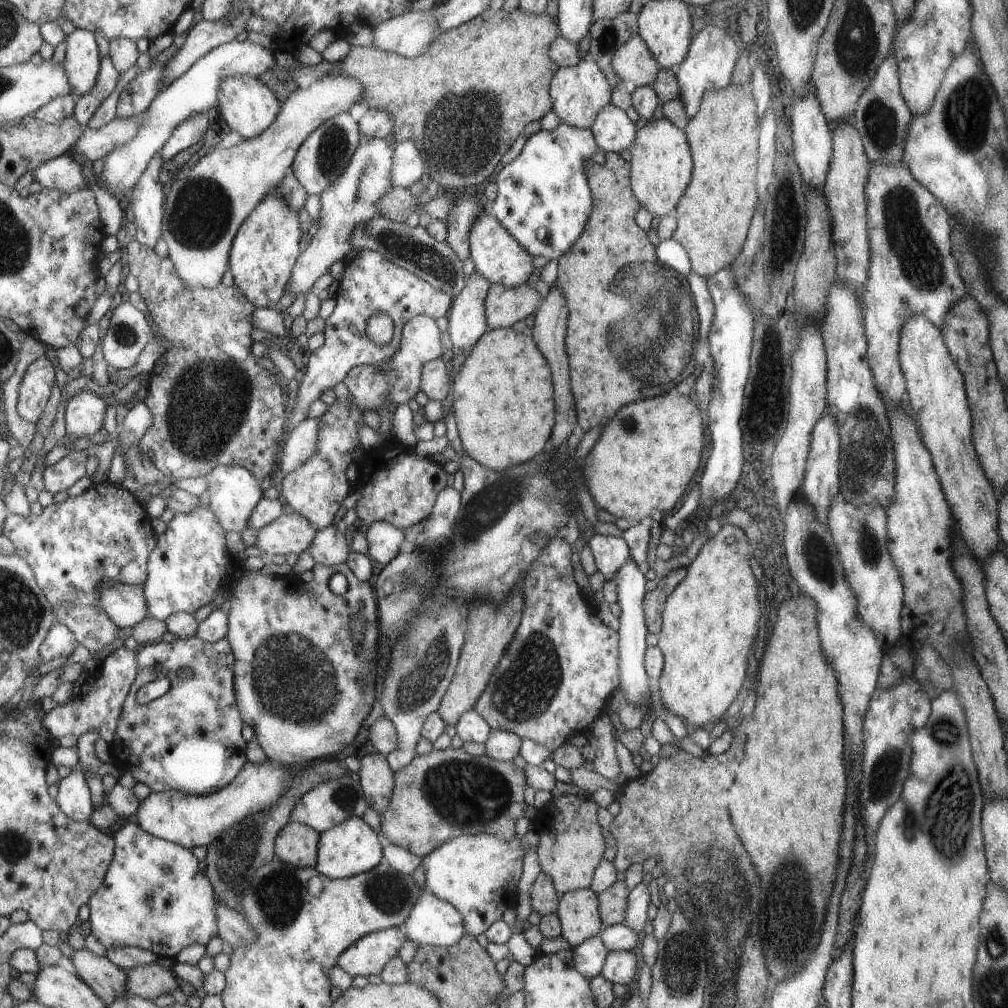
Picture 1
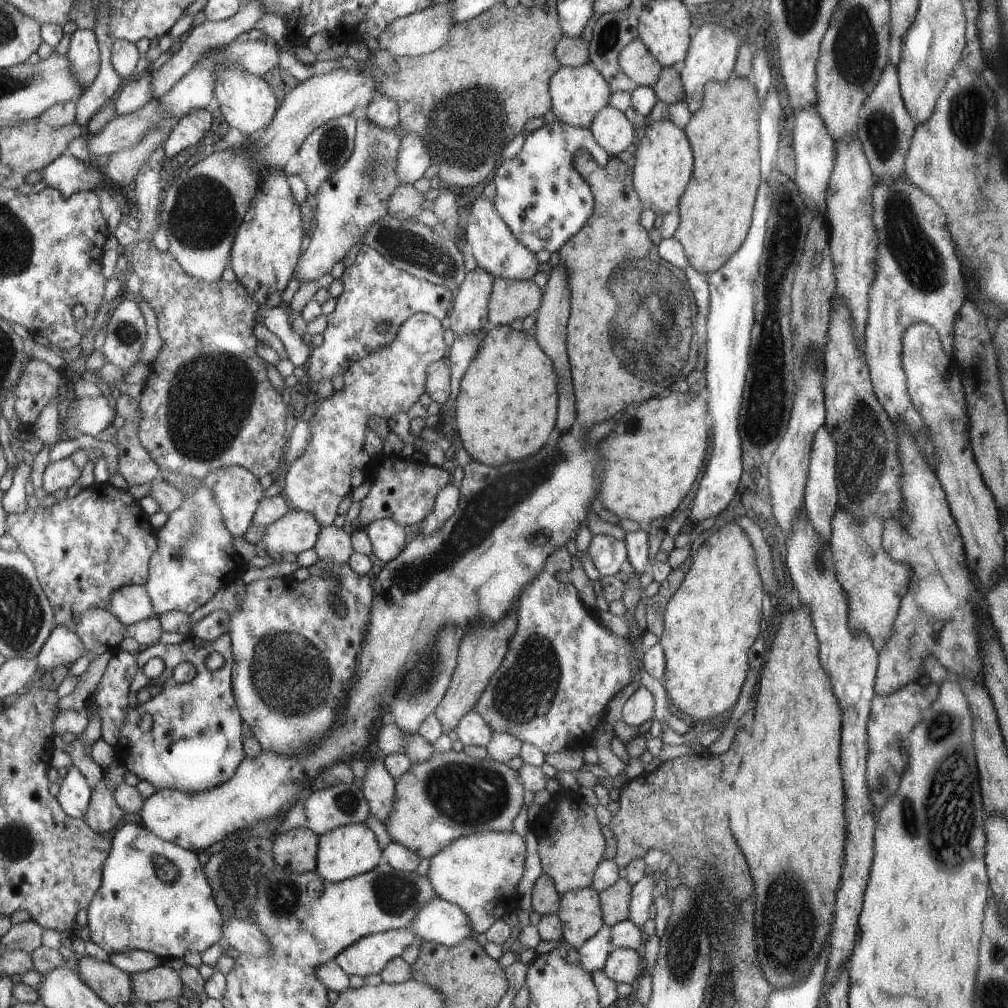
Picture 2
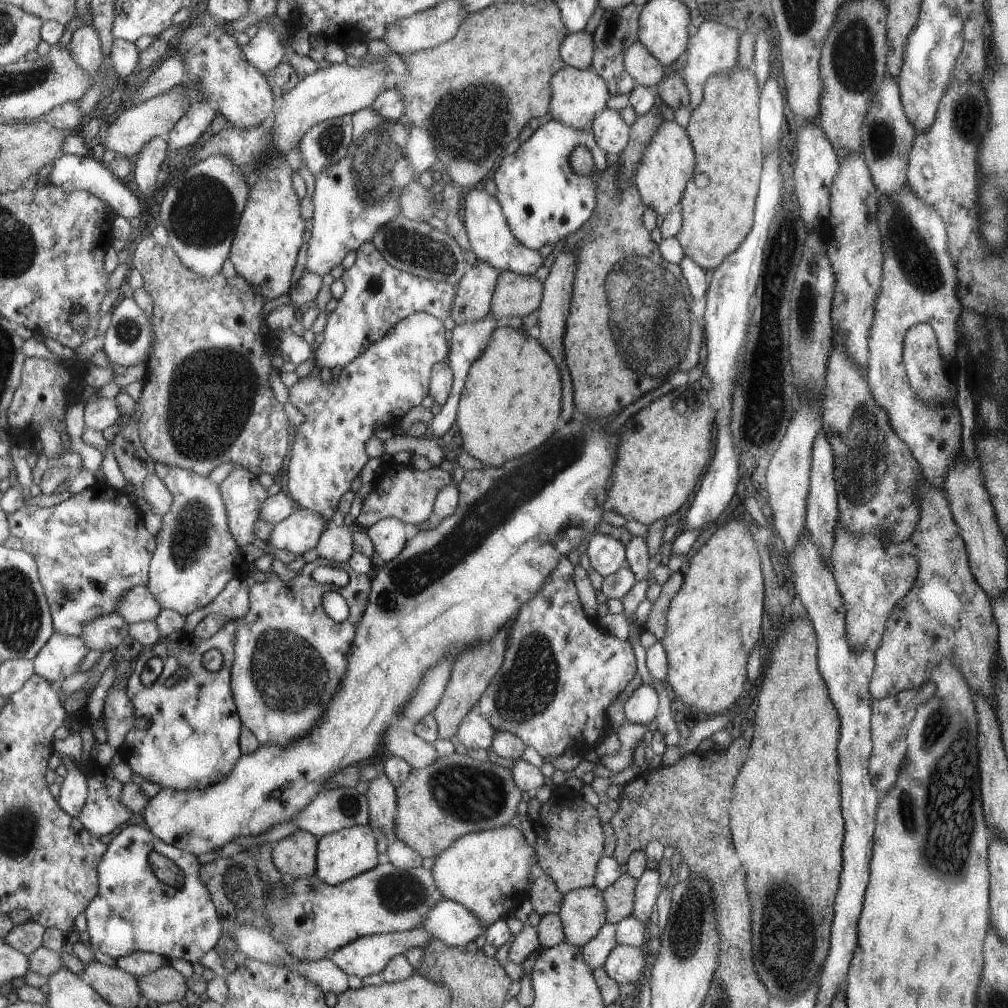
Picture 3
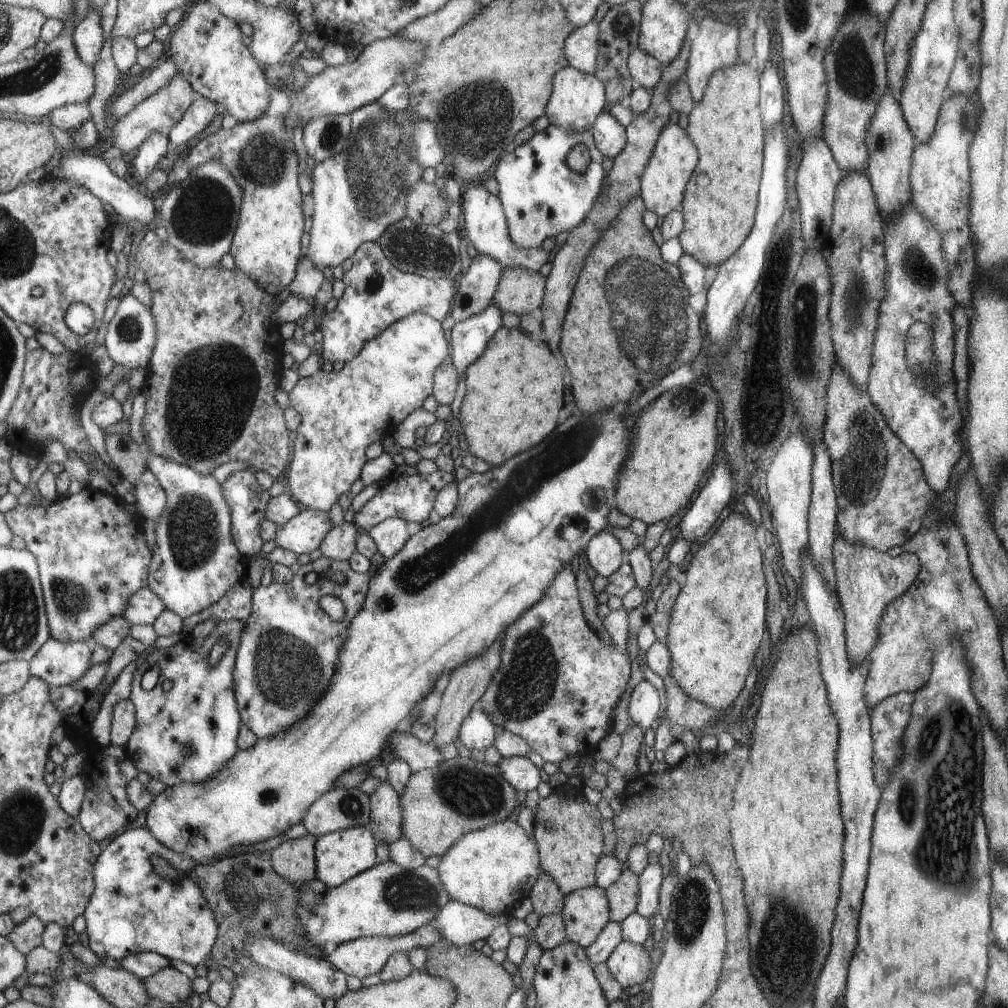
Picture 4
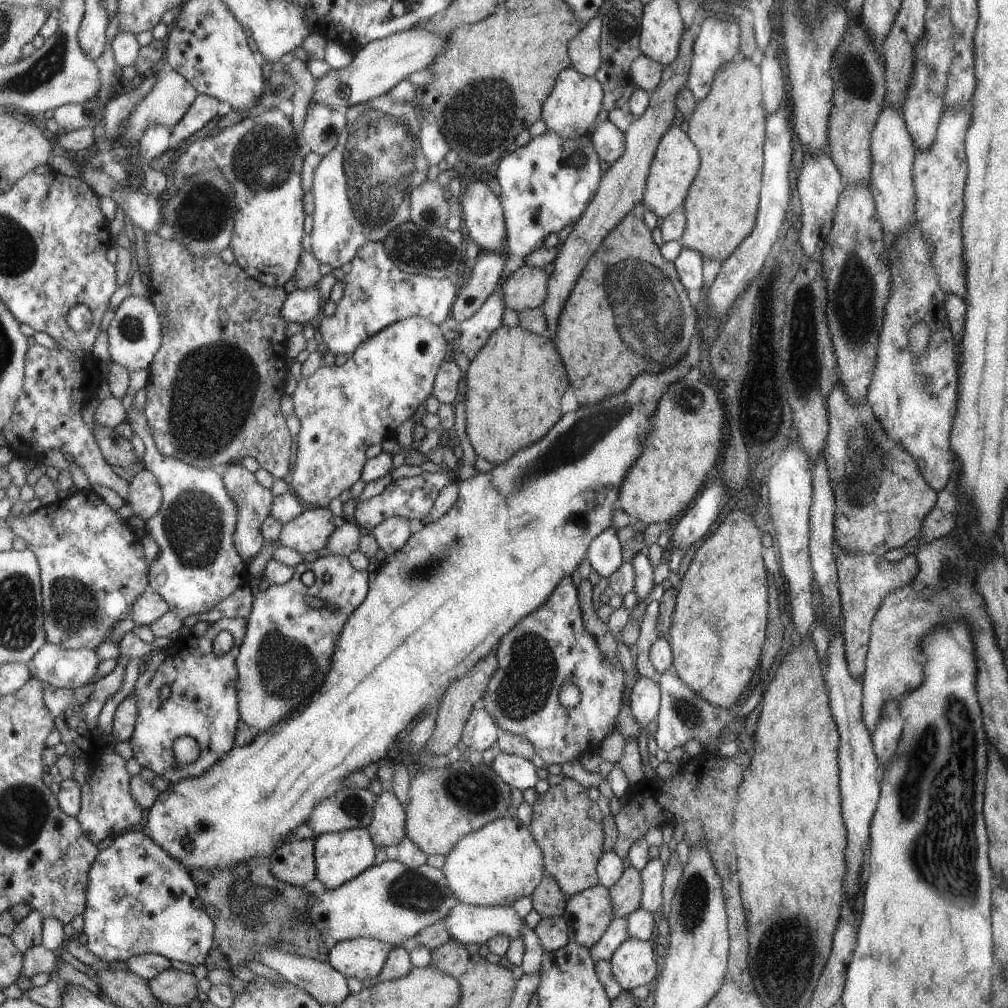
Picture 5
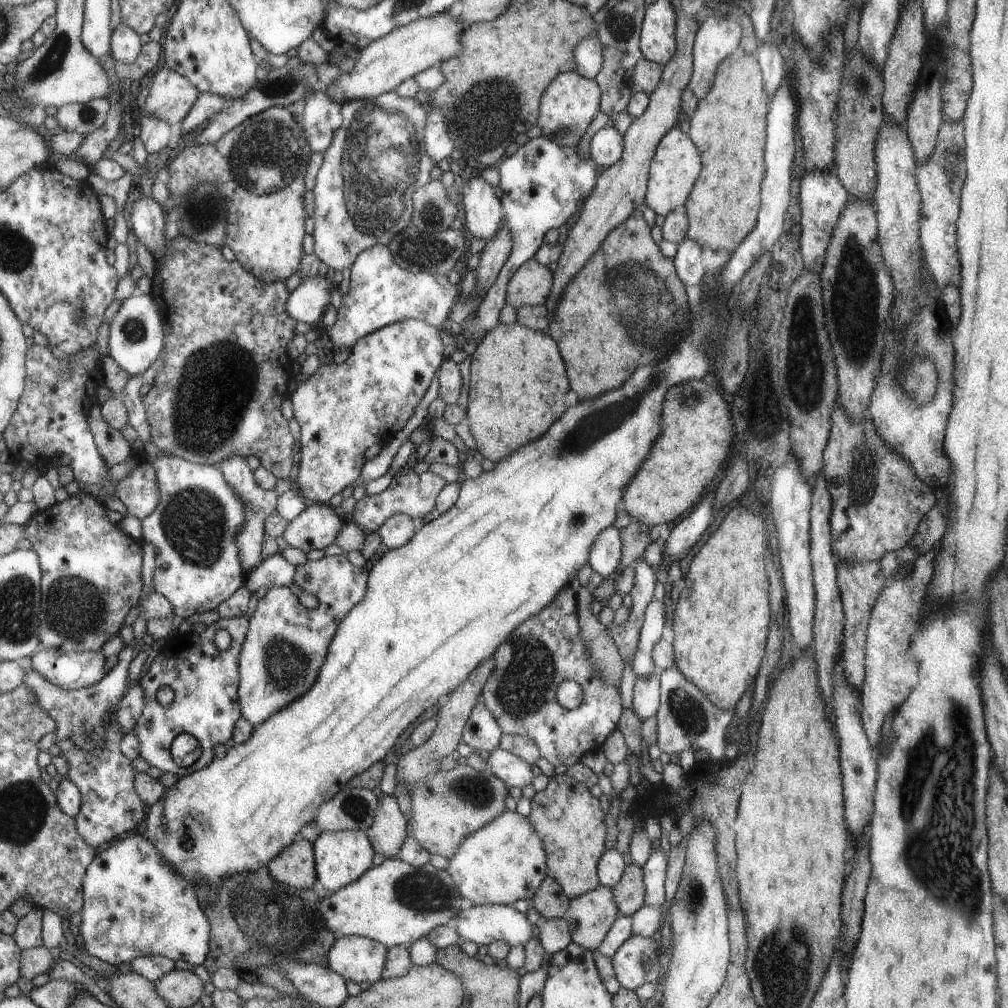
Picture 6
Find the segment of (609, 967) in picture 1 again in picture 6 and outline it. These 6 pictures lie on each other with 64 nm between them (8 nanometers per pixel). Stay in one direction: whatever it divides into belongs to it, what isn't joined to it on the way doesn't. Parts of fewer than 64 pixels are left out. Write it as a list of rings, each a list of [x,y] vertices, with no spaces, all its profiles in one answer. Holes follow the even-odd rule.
[[[633,934],[612,957],[614,972],[622,987],[636,990],[646,982],[658,983],[656,978],[660,974],[660,960],[656,942],[652,950],[653,938]]]

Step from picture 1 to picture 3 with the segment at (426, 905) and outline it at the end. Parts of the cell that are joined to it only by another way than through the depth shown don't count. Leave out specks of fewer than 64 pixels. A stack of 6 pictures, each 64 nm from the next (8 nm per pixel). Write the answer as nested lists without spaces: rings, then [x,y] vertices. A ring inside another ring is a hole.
[[[446,899],[438,903],[421,926],[430,932],[432,939],[445,941],[452,947],[466,946],[489,930],[465,905]]]

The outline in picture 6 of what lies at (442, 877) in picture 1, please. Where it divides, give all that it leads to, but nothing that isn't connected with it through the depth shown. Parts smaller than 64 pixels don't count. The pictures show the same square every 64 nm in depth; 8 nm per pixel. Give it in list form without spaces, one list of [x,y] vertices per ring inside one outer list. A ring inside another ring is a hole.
[[[507,809],[492,823],[479,828],[464,840],[458,852],[450,859],[447,870],[457,882],[458,892],[462,894],[462,898],[470,902],[470,905],[514,905],[521,898],[532,902],[541,884],[548,878],[548,852],[545,841],[534,828],[533,822],[517,811]]]

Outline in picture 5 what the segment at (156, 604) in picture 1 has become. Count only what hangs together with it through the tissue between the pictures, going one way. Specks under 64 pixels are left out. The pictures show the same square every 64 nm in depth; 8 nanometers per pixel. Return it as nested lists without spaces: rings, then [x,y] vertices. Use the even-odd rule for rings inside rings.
[[[134,404],[129,411],[129,424],[145,444],[145,455],[142,459],[144,468],[154,473],[163,494],[160,510],[150,520],[145,521],[146,533],[149,533],[159,546],[156,559],[150,564],[150,590],[160,594],[168,602],[170,611],[177,613],[184,621],[190,615],[212,610],[244,582],[242,574],[246,572],[246,564],[240,558],[234,537],[239,515],[238,506],[230,496],[224,478],[215,468],[196,468],[185,461],[159,453],[153,443],[152,430],[144,410],[138,410]]]

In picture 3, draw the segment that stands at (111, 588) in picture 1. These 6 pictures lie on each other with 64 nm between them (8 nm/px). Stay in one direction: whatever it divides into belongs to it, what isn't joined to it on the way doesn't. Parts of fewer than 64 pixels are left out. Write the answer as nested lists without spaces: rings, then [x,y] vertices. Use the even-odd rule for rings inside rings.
[[[135,586],[122,596],[122,606],[118,608],[120,614],[128,620],[130,624],[155,620],[162,608],[158,606],[154,594],[147,586]]]

